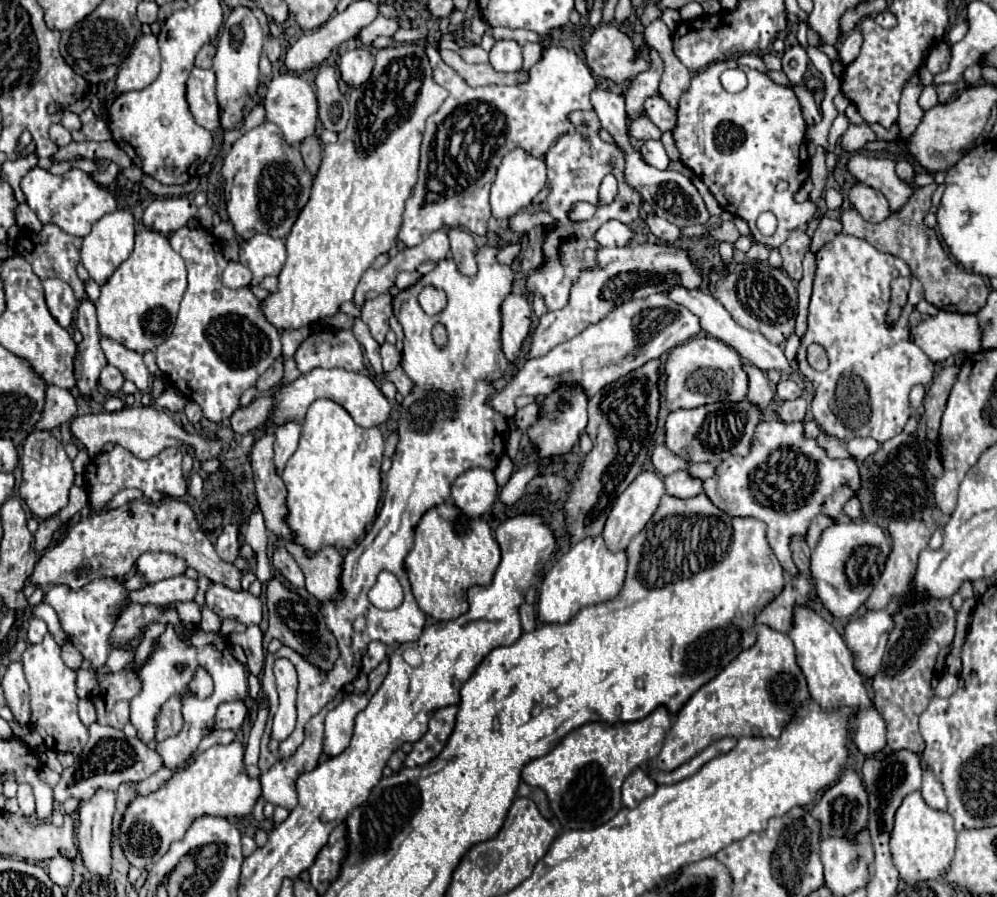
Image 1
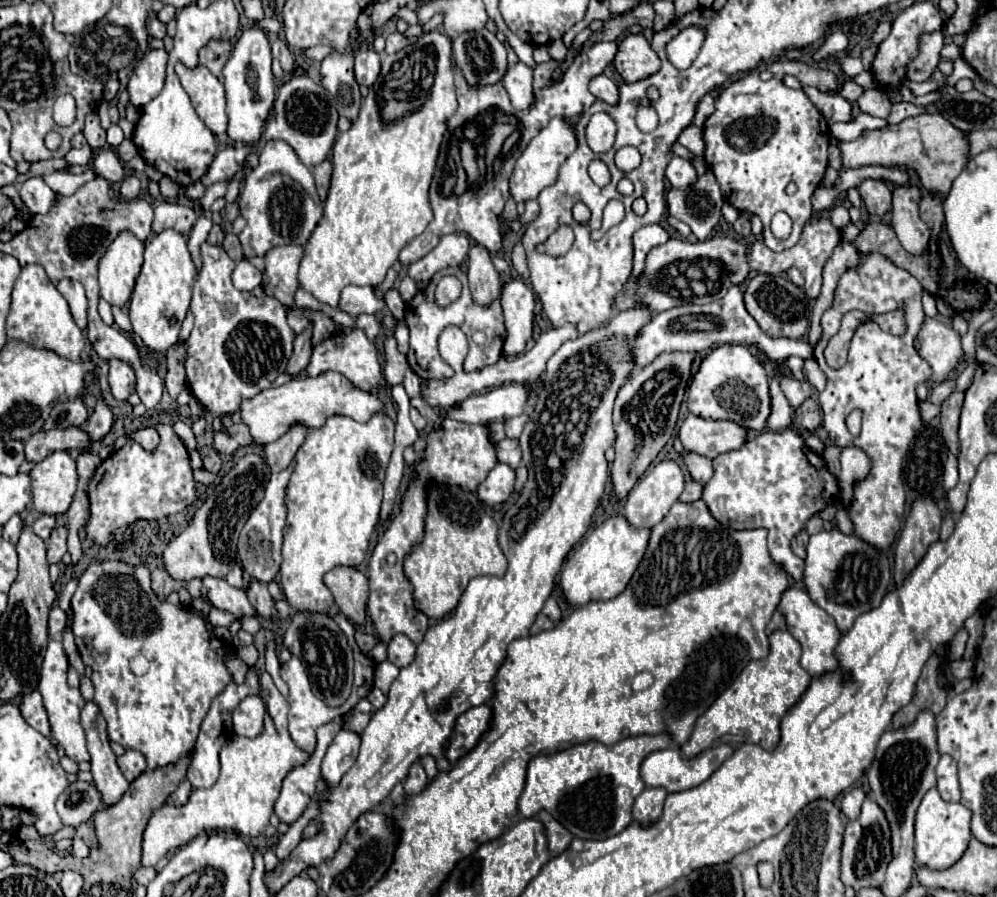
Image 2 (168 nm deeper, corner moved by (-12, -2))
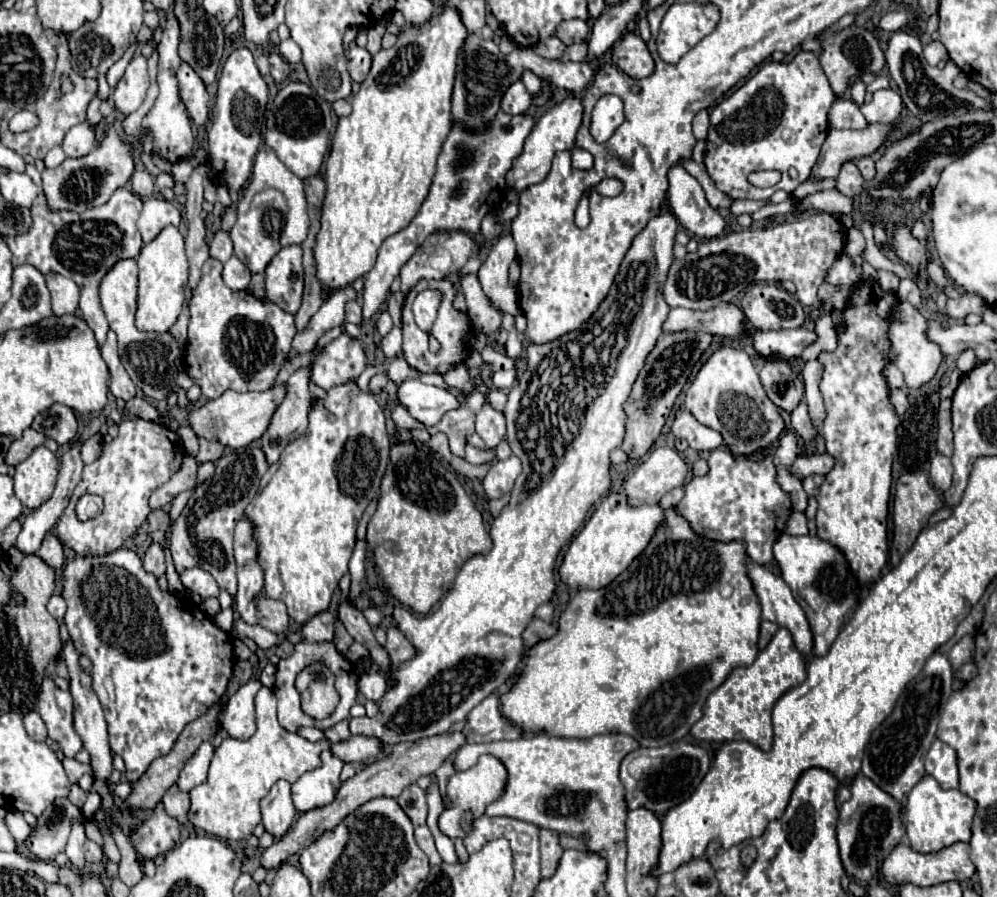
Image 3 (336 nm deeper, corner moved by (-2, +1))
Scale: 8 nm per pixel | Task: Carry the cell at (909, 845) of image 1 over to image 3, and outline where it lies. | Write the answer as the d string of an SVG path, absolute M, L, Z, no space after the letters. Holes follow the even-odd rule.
M926 774L912 788L906 804L904 824L910 848L922 854L932 854L956 842L968 842L974 812L976 812L976 802L972 798L962 794L960 790L942 790L938 782Z

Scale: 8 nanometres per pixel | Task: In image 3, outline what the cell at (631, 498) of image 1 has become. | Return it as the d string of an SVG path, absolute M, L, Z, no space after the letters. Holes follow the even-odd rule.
M656 448L624 480L626 500L630 506L658 504L666 492L684 484L686 472L686 462L674 448Z

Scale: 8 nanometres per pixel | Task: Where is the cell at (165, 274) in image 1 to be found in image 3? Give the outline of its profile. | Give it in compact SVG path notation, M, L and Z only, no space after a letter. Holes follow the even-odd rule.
M166 226L152 242L142 246L138 262L138 308L136 326L142 332L168 332L184 306L184 286L188 282L188 260L184 238L174 226Z

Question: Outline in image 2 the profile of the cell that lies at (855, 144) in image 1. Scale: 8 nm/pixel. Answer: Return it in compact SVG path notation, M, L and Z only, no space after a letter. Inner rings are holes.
M922 113L908 117L896 125L886 125L876 131L864 131L856 141L838 143L842 167L864 167L864 165L906 165L920 173L922 187L938 197L946 197L952 181L960 175L966 165L968 141L966 135L948 125L938 113Z

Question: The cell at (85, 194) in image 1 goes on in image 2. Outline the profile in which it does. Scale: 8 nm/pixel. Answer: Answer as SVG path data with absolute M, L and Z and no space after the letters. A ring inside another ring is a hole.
M40 177L26 179L20 185L18 195L20 195L22 203L30 209L32 215L36 215L36 213L48 213L52 201L54 201L54 191Z

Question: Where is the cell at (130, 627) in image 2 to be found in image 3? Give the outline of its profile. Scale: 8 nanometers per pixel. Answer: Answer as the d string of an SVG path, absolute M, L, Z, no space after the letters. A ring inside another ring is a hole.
M120 548L116 552L110 552L106 556L76 556L72 562L68 562L64 566L64 590L62 590L62 596L68 604L68 610L66 610L66 616L64 616L64 622L68 626L68 632L70 632L70 638L72 638L72 644L74 648L78 650L78 654L84 654L90 658L92 662L92 670L90 670L90 676L92 676L92 686L94 686L94 692L98 694L98 700L102 704L102 710L104 710L104 716L106 716L106 722L108 722L108 736L110 736L110 748L114 754L120 754L124 758L124 764L126 764L126 772L124 776L128 778L128 782L134 782L138 780L144 770L150 766L150 762L158 756L164 756L172 750L178 734L182 732L182 728L200 718L202 714L206 714L206 710L224 694L226 686L228 686L228 678L232 674L232 666L234 666L234 646L232 646L232 640L230 636L220 630L208 614L204 612L198 612L194 604L190 602L182 602L180 598L172 596L170 592L162 592L156 578L148 572L144 572L142 568L142 560L138 558L136 552L128 550L128 548Z

